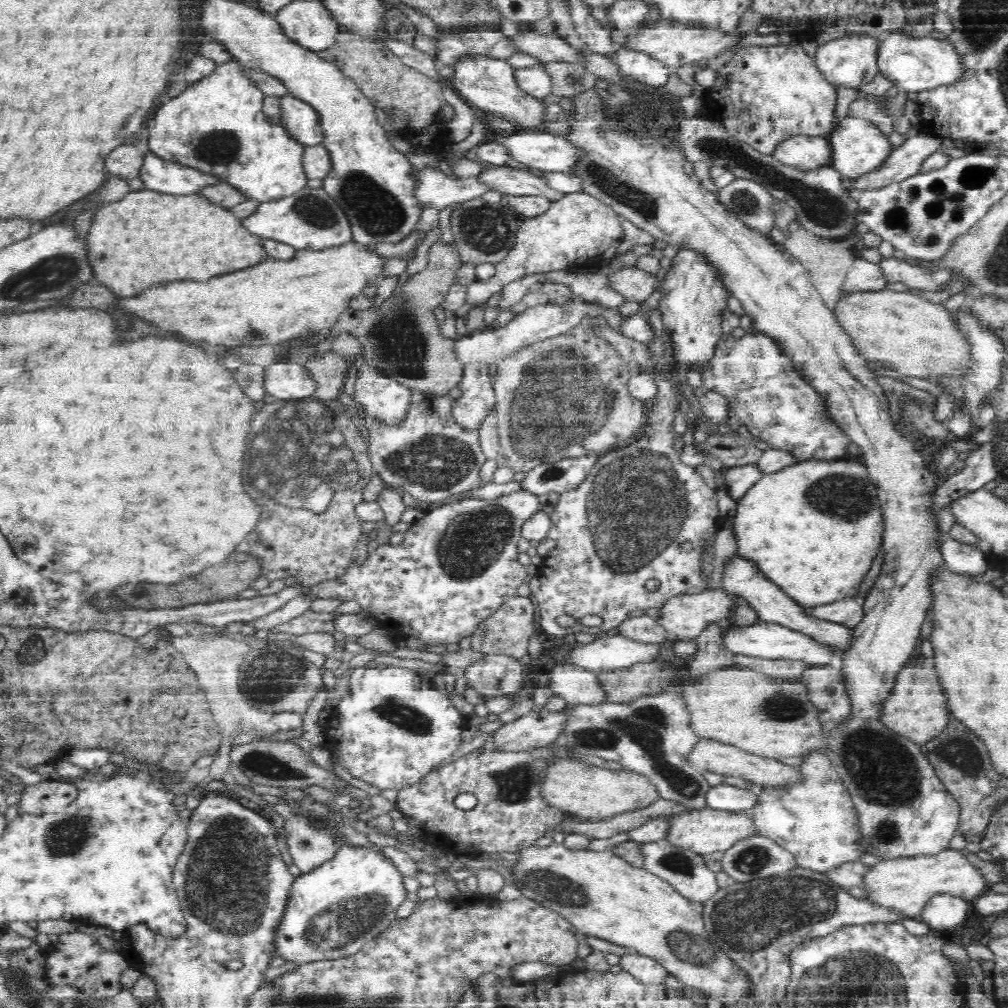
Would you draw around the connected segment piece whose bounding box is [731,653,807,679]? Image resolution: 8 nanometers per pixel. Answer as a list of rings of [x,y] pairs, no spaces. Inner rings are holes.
[[[738,653],[733,654],[731,664],[732,667],[752,668],[755,671],[769,673],[781,679],[800,679],[802,670],[806,670],[807,667],[806,663],[799,660],[766,659]]]

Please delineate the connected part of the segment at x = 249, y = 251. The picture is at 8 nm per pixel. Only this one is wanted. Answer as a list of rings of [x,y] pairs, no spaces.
[[[146,188],[132,191],[122,200],[98,210],[86,241],[96,280],[104,282],[112,292],[120,296],[132,296],[142,288],[168,280],[208,280],[210,276],[253,267],[271,258],[265,249],[264,236],[250,232],[244,225],[244,219],[232,209],[216,204],[201,193],[172,196]]]

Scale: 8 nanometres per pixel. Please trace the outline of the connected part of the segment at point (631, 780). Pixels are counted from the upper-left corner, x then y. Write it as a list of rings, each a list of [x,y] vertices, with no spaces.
[[[572,760],[552,764],[545,780],[544,795],[550,804],[568,810],[577,819],[596,822],[649,807],[662,799],[657,785],[641,772],[600,768]]]

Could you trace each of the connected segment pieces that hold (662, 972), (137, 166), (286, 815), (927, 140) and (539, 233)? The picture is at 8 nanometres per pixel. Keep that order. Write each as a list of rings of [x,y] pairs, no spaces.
[[[639,952],[624,954],[620,957],[619,965],[644,984],[662,985],[669,974],[655,958],[644,956]]]
[[[122,144],[114,148],[106,160],[106,168],[110,174],[128,180],[130,177],[139,176],[145,156],[148,152],[140,150],[137,144]]]
[[[286,802],[267,803],[285,819],[286,843],[294,865],[302,873],[308,873],[334,857],[336,833],[326,829],[315,829],[301,814],[295,814]]]
[[[918,133],[905,137],[904,142],[894,148],[889,159],[878,168],[878,172],[862,180],[850,183],[850,189],[856,194],[860,188],[880,188],[890,182],[900,181],[923,170],[924,161],[940,150],[941,136]]]
[[[582,190],[577,193],[566,193],[564,199],[560,199],[557,203],[551,203],[546,212],[542,212],[538,216],[522,218],[518,230],[516,230],[514,244],[506,252],[506,256],[495,263],[495,275],[487,281],[471,283],[467,288],[465,302],[475,306],[486,303],[488,298],[494,296],[502,286],[506,286],[508,282],[526,275],[538,273],[551,275],[553,271],[565,270],[574,263],[590,262],[590,260],[594,262],[596,258],[602,257],[606,260],[612,258],[612,256],[615,256],[616,246],[624,236],[624,231],[620,227],[620,217],[618,216],[619,214],[613,208],[610,208],[608,204],[604,204],[589,192]]]

